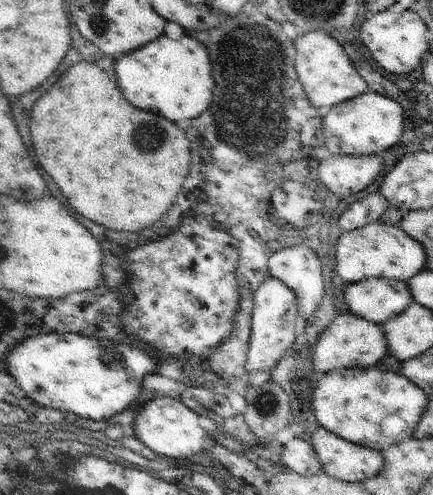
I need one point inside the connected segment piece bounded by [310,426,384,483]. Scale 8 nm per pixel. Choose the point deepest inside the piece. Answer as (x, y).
(341, 459)

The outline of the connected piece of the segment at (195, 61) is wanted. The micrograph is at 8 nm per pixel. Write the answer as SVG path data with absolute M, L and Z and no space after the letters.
M164 33L139 50L116 59L117 86L122 88L124 98L134 107L155 113L171 122L194 120L212 102L214 78L208 58L208 50L198 40L186 34L180 40L172 40Z

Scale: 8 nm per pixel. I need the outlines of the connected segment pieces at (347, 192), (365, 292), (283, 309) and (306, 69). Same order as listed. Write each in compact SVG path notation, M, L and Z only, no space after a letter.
M331 155L318 168L326 188L345 198L370 186L384 174L384 158L378 155Z
M385 277L346 285L344 292L351 314L380 325L396 318L413 302L406 281Z
M270 276L254 294L251 336L245 363L246 373L266 372L266 374L271 374L271 371L276 369L276 366L294 345L300 328L295 295L287 285L284 285L284 282Z
M314 30L302 33L294 45L296 73L309 102L315 108L328 110L369 90L364 78L358 74L348 48L344 48L328 32Z

